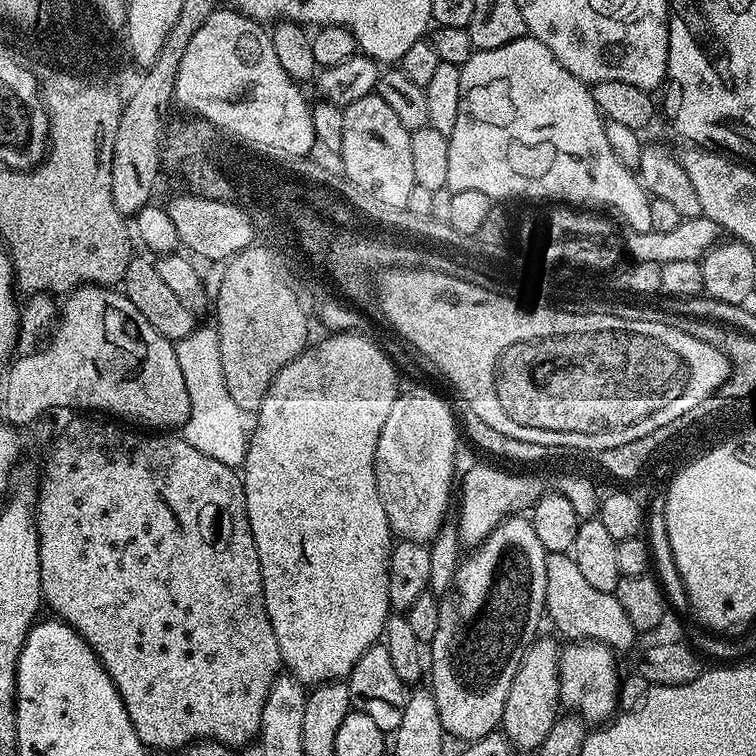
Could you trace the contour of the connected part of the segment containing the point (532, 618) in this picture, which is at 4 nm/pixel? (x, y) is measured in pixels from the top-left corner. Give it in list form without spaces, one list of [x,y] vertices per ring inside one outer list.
[[[520,514],[509,516],[476,547],[469,555],[472,556],[469,560],[467,557],[460,564],[456,576],[452,580],[451,588],[448,592],[443,593],[440,600],[440,609],[438,610],[438,630],[434,630],[434,638],[430,641],[430,680],[432,676],[430,691],[432,697],[436,699],[438,718],[442,718],[442,726],[449,737],[457,736],[458,739],[464,740],[463,742],[471,742],[480,740],[501,727],[500,719],[506,710],[506,698],[513,695],[512,683],[517,683],[518,666],[522,662],[524,651],[531,646],[533,640],[537,639],[538,633],[541,631],[541,629],[539,630],[540,619],[543,621],[546,616],[544,603],[546,602],[546,562],[548,561],[548,554],[538,538],[538,534],[534,534],[531,519]]]

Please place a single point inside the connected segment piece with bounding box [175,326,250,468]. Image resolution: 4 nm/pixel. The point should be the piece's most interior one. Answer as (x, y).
(215, 425)

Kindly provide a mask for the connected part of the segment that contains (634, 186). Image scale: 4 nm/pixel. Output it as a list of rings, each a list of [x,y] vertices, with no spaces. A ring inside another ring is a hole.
[[[525,35],[522,42],[506,42],[506,46],[498,46],[498,50],[476,50],[472,57],[465,64],[460,65],[460,77],[462,78],[462,94],[458,102],[458,122],[454,122],[448,145],[450,146],[450,167],[446,169],[448,188],[452,192],[462,190],[479,190],[486,194],[493,202],[507,202],[506,200],[528,200],[524,202],[551,202],[571,199],[592,199],[595,203],[600,203],[604,209],[615,209],[617,215],[626,218],[629,228],[638,230],[638,234],[646,234],[653,231],[650,222],[650,206],[652,200],[644,185],[640,182],[640,177],[633,169],[627,168],[618,156],[610,148],[610,141],[606,136],[605,119],[601,116],[598,106],[592,97],[592,89],[583,80],[570,74],[542,42],[538,42],[533,36]]]

